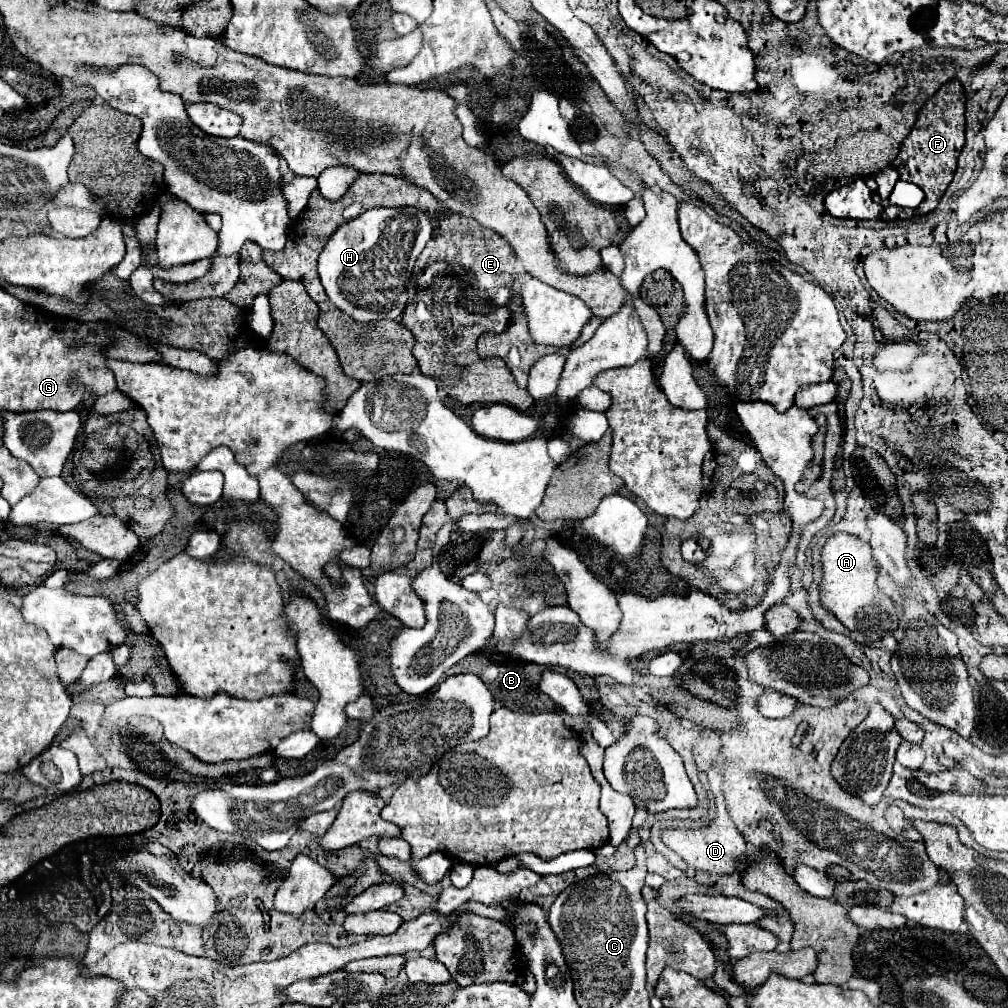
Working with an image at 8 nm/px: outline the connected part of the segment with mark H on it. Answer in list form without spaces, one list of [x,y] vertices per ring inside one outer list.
[[[409,206],[393,210],[367,210],[355,220],[345,222],[331,234],[323,252],[319,254],[317,272],[325,294],[341,312],[349,314],[357,322],[373,322],[383,318],[395,320],[403,314],[409,300],[409,280],[415,266],[415,246],[425,246],[431,238],[431,232],[433,228],[427,214]]]

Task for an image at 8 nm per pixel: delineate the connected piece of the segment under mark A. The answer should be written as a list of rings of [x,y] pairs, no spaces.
[[[837,532],[823,546],[823,582],[821,582],[821,602],[827,606],[849,630],[857,630],[867,636],[869,642],[881,640],[897,630],[899,610],[895,602],[879,590],[875,584],[877,566],[869,542],[861,538]]]

